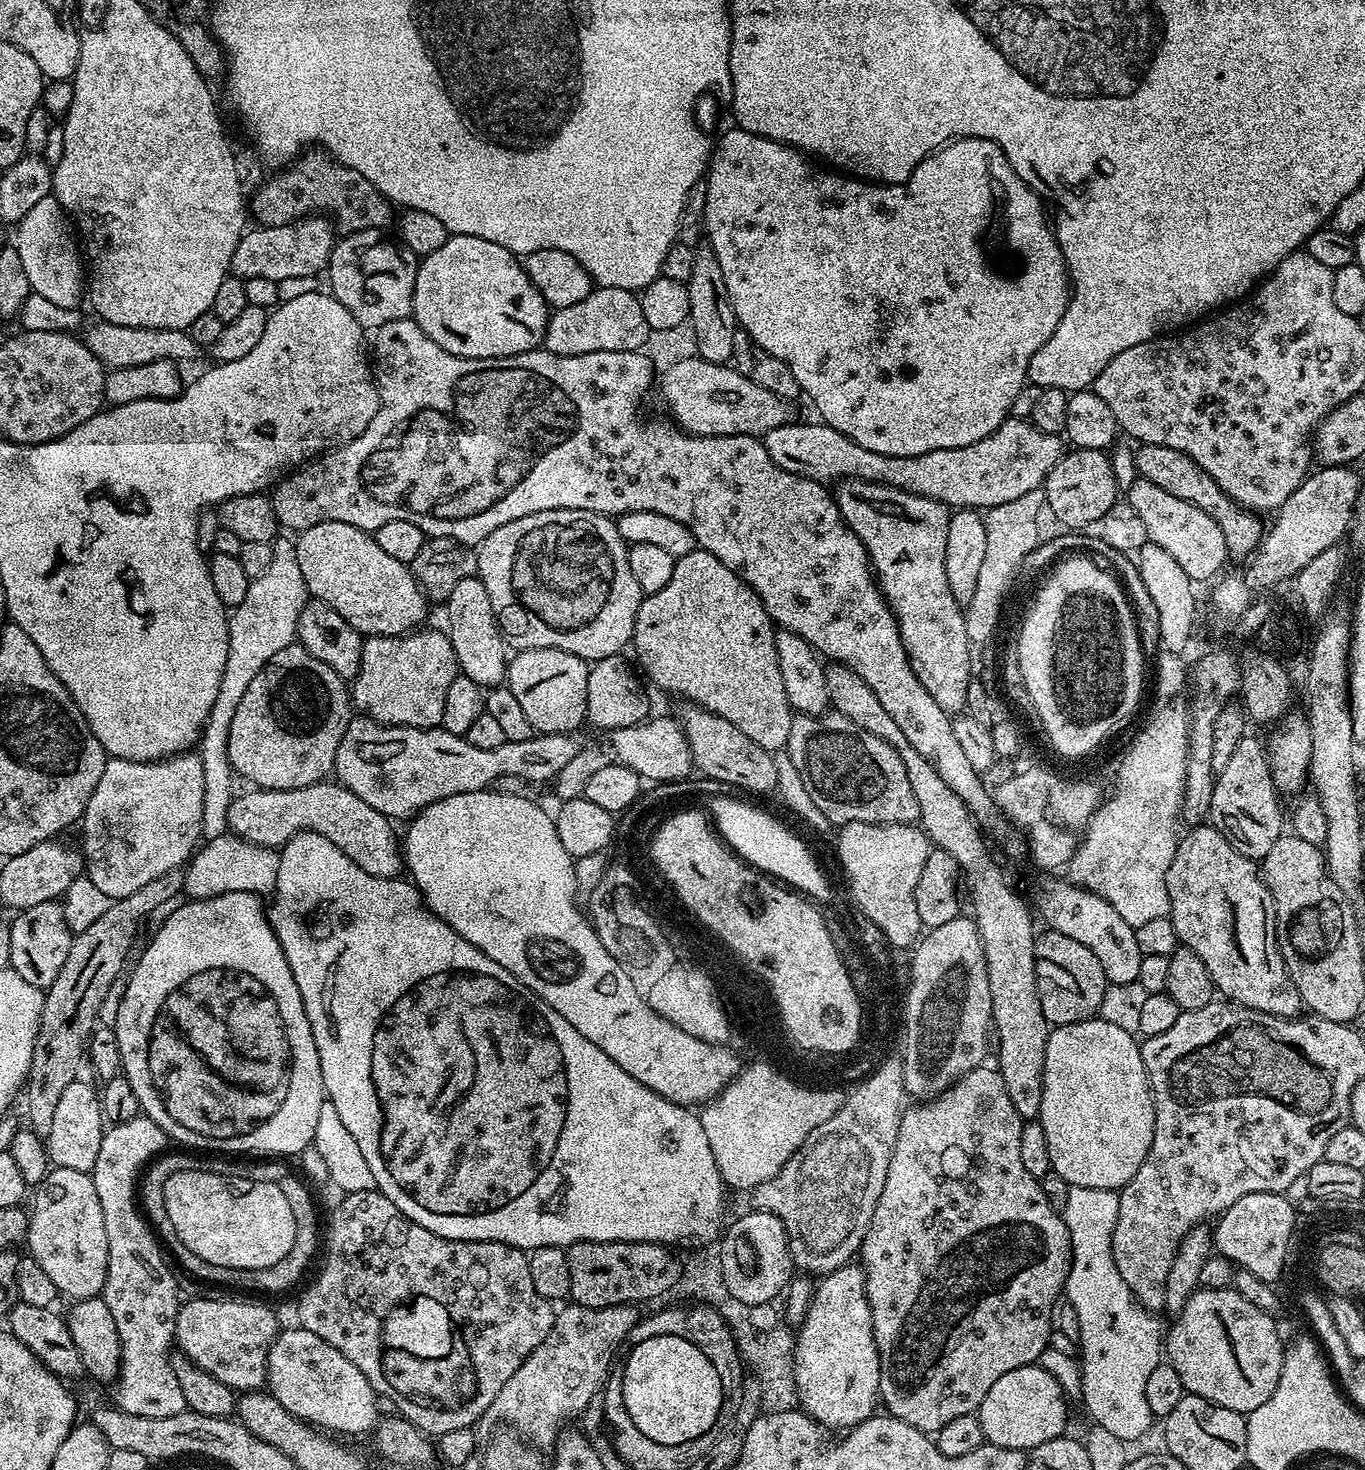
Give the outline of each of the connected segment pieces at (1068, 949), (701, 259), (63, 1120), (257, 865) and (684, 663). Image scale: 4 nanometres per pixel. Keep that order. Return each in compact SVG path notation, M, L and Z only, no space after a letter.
M1051 930L1041 931L1036 937L1036 985L1042 1014L1052 1026L1093 1019L1099 1013L1103 995L1109 988L1098 958L1094 958L1086 946L1074 942L1074 938L1066 938L1066 934Z
M707 246L696 248L694 254L694 271L688 279L690 294L690 329L696 335L695 355L715 364L731 361L734 350L734 334L738 330L734 306L726 294L726 278L722 278L722 265L712 249Z
M84 1078L70 1082L70 1086L66 1086L66 1091L62 1094L62 1099L58 1101L50 1134L46 1137L49 1161L57 1168L91 1173L94 1162L98 1159L98 1146L102 1146L105 1131L106 1121L100 1112L97 1089L92 1089Z
M227 832L205 841L193 853L185 869L183 895L191 900L206 900L222 893L244 892L264 898L275 893L279 865L280 856L275 849L260 847Z
M694 550L690 554L677 559L674 566L674 574L670 578L670 582L666 582L666 586L662 586L662 590L658 590L654 594L644 596L641 599L638 618L634 622L630 648L631 651L636 651L636 660L644 667L645 674L662 691L673 692L674 695L681 696L681 701L697 704L699 708L705 708L708 712L715 714L715 716L726 718L726 722L731 722L734 726L738 726L738 730L742 730L742 734L746 734L746 738L751 738L754 742L758 742L758 746L762 746L766 751L775 754L787 749L790 726L794 715L794 710L789 706L786 698L786 686L782 686L782 670L778 670L776 633L777 629L766 614L766 610L762 606L756 591L745 580L738 578L738 574L734 574L734 570L730 570L730 566L722 566L722 562L718 562L718 558L714 558L714 554L703 550Z

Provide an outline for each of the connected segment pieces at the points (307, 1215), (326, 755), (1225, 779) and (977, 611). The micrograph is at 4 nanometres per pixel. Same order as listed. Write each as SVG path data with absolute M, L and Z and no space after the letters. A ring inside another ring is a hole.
M183 1151L161 1154L148 1165L138 1184L138 1204L142 1209L151 1229L157 1237L166 1245L167 1251L176 1255L176 1260L192 1276L200 1280L209 1280L212 1284L225 1284L228 1288L249 1288L252 1292L284 1292L292 1288L304 1276L312 1255L316 1252L316 1208L312 1205L312 1196L300 1184L287 1185L286 1191L289 1195L290 1206L296 1209L296 1237L294 1246L290 1246L290 1254L282 1258L282 1262L274 1262L274 1266L266 1266L258 1270L242 1270L241 1268L227 1268L226 1266L214 1266L198 1254L190 1254L182 1242L174 1234L174 1226L170 1226L170 1218L166 1214L166 1202L164 1201L164 1187L166 1178L170 1174L178 1174L178 1170L186 1170L193 1167L194 1160L191 1160ZM168 1243L168 1244L167 1244ZM169 1248L169 1249L168 1249Z
M299 642L286 646L285 649L279 650L272 658L255 674L254 680L250 682L246 692L242 697L242 702L234 714L234 720L230 724L229 732L229 761L232 763L233 773L244 780L253 780L257 789L277 788L278 790L290 790L291 788L301 788L311 784L319 784L325 779L324 776L333 771L336 766L336 755L338 754L338 742L342 742L342 734L346 734L348 724L354 718L354 705L350 699L350 688L341 676L334 674L326 662L318 662L314 654L307 652Z
M1245 734L1234 746L1230 762L1215 773L1208 811L1212 827L1224 835L1238 854L1257 862L1263 861L1286 828L1286 816L1280 813L1280 803L1282 800L1272 781L1265 745L1261 741L1259 744L1252 734Z
M1043 487L1035 488L1011 502L1004 502L1001 506L987 509L984 525L987 528L985 559L978 570L974 596L966 605L964 613L969 643L976 646L986 643L993 636L1000 622L1004 596L1015 574L1017 576L1023 567L1026 554L1052 538L1065 537L1070 530L1051 509Z

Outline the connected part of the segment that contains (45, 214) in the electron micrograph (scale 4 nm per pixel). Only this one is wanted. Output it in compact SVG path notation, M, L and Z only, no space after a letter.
M55 196L42 198L20 220L16 231L14 245L22 258L31 291L42 294L42 298L57 306L77 307L81 303L79 300L83 301L86 296L86 264L71 219Z

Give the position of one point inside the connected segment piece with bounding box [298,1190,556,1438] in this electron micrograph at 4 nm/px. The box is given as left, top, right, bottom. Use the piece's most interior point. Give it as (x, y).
(438, 1326)

